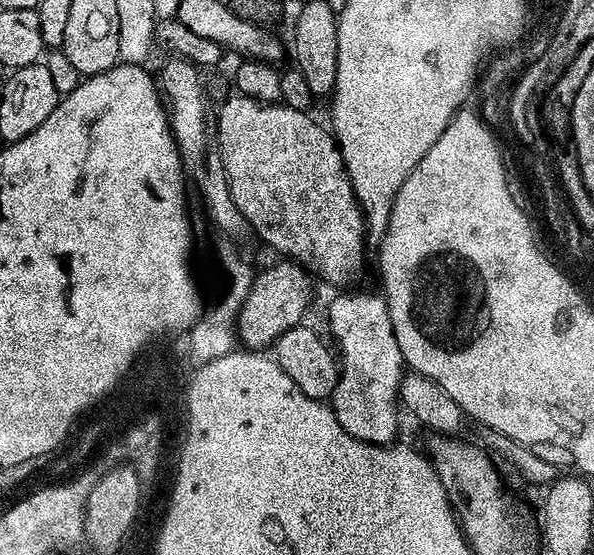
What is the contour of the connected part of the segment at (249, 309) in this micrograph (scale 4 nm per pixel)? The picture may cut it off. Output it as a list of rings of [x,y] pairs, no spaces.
[[[284,259],[268,268],[261,268],[252,282],[238,322],[238,337],[248,351],[264,351],[277,337],[305,320],[304,312],[312,301],[312,281],[309,270],[299,263]]]

